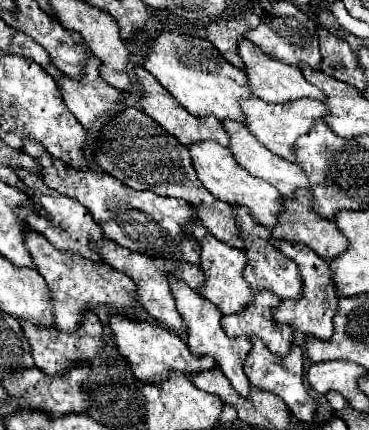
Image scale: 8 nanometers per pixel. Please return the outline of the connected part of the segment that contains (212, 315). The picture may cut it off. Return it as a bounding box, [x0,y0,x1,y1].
[169,277,251,397]

